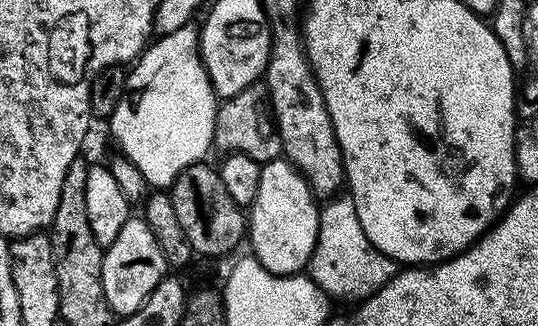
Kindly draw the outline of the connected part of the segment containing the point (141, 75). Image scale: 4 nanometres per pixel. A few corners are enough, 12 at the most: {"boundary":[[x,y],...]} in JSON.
{"boundary":[[195,26],[149,42],[110,125],[149,188],[213,146]]}

